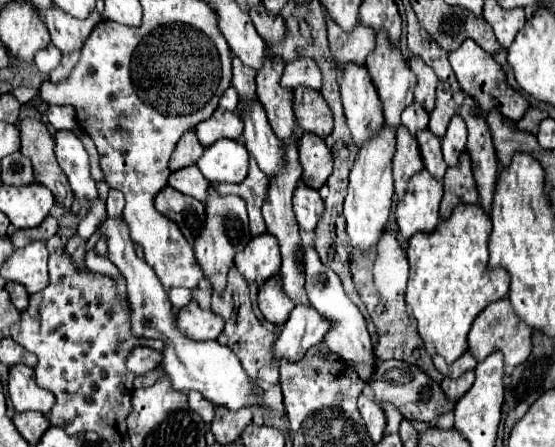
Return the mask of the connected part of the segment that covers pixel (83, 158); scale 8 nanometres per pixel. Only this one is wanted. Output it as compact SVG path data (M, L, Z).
M67 129L55 131L53 141L55 141L55 157L59 161L59 167L69 177L69 183L71 183L73 193L75 193L75 199L81 205L75 215L79 219L83 219L87 215L89 201L97 197L95 181L93 181L93 177L89 173L87 151L85 151L83 143L79 141L79 137L73 131L67 131Z

